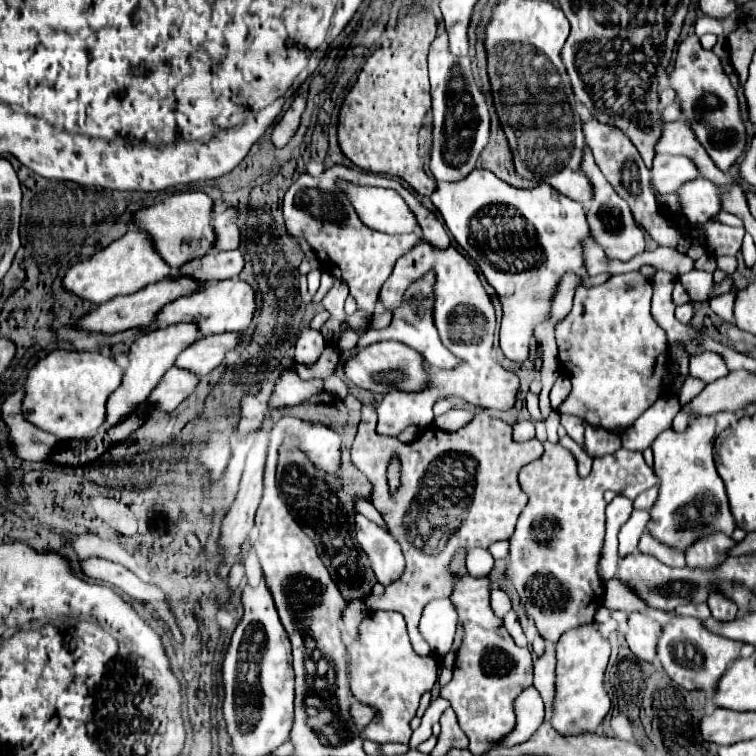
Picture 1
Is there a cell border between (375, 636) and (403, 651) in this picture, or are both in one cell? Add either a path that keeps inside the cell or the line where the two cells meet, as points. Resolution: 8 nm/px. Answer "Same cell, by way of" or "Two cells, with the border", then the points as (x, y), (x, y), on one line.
Same cell, by way of (389, 646)

